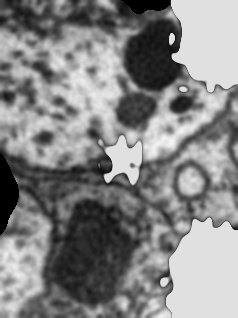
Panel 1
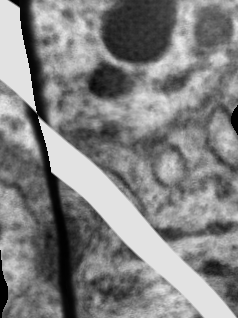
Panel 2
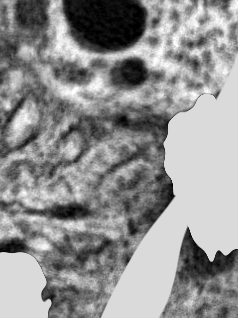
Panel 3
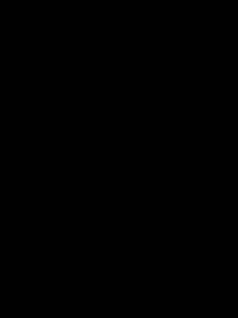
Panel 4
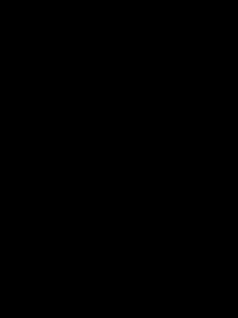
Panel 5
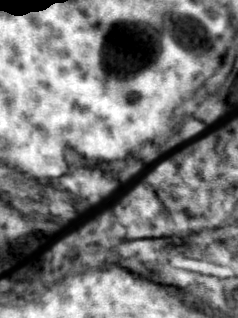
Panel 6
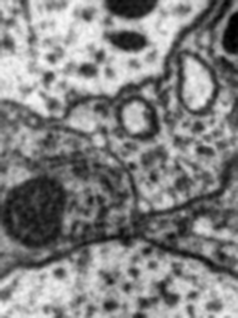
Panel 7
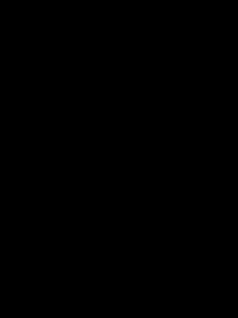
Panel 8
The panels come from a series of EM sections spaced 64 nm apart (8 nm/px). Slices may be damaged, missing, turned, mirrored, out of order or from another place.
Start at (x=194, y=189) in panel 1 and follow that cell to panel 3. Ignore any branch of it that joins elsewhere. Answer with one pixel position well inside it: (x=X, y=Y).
(x=69, y=148)

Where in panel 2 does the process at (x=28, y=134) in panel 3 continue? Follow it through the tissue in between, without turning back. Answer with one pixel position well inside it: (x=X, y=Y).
(x=225, y=141)

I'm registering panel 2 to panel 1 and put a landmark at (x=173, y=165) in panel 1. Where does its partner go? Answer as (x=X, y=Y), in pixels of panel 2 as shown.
(x=160, y=150)

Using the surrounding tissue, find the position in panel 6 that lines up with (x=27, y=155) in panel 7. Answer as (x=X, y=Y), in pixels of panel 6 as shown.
(x=20, y=207)

